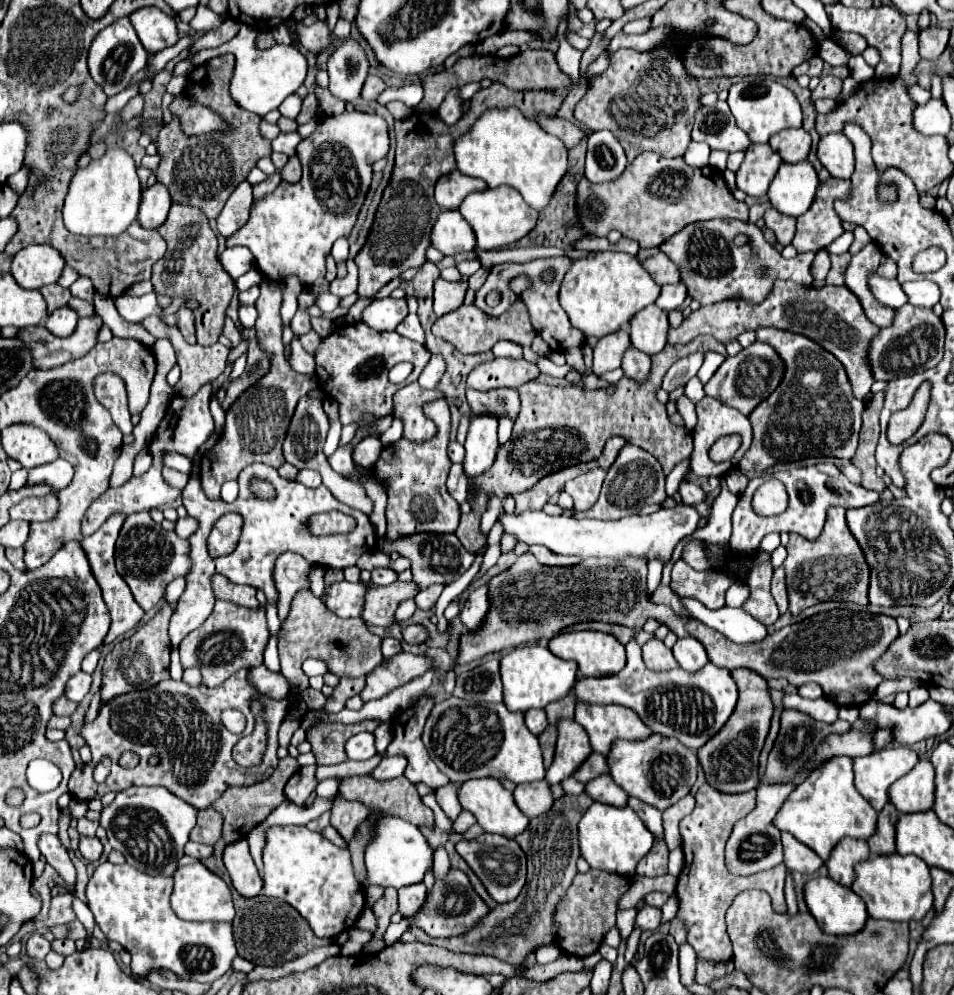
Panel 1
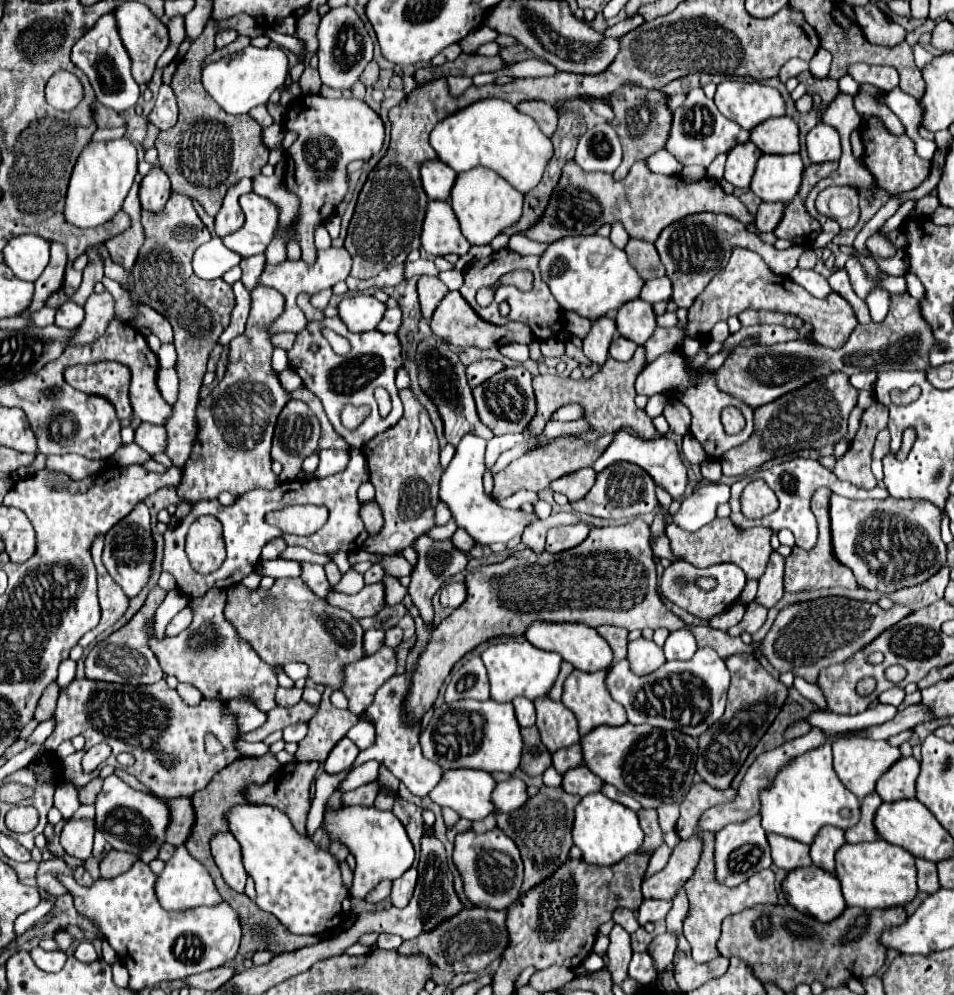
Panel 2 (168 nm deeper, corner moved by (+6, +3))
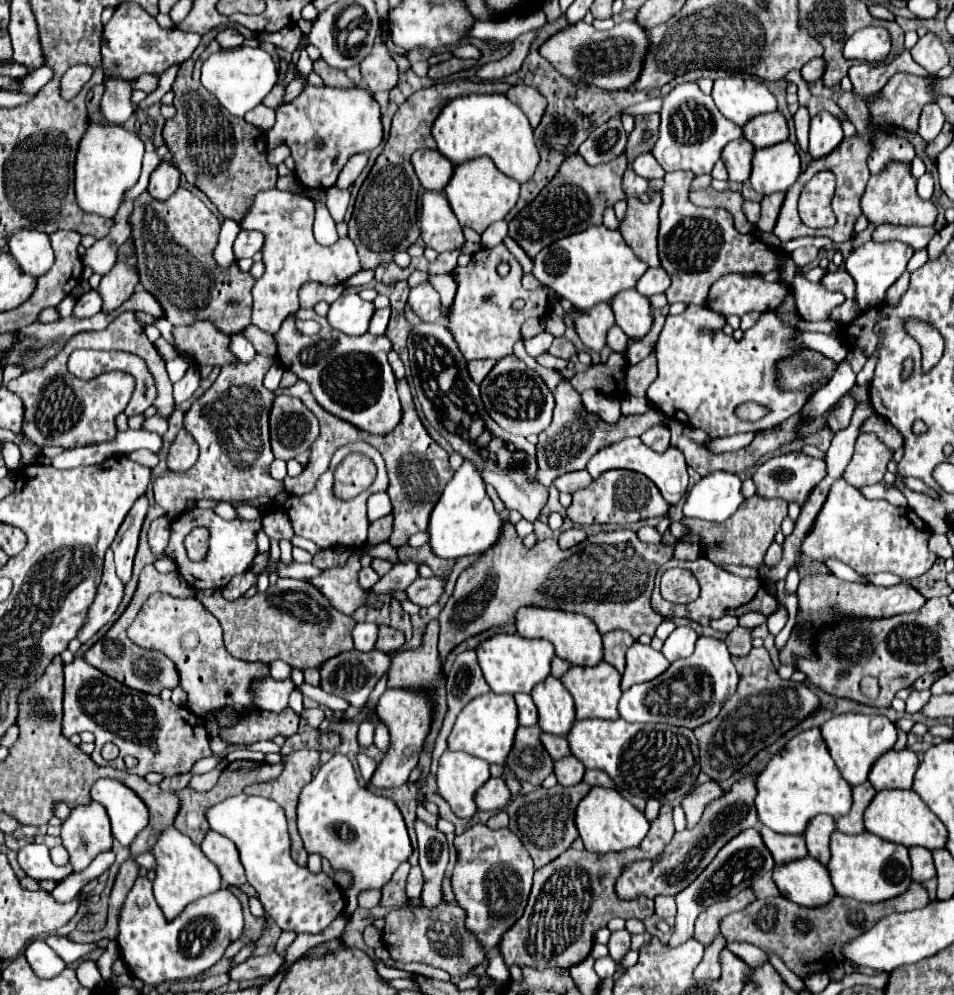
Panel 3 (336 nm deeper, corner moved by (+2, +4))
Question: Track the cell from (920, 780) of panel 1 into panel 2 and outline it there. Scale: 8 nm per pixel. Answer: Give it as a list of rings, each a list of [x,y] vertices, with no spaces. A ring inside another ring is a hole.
[[[914,756],[900,758],[886,770],[878,782],[876,782],[876,792],[884,802],[896,802],[904,798],[914,798],[914,782],[920,774],[920,762]]]

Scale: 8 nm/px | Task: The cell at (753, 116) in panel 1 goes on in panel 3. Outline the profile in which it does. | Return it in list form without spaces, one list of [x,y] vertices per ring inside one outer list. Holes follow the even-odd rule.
[[[750,77],[716,79],[712,99],[726,119],[744,127],[756,115],[774,113],[778,109],[776,97],[770,89]]]

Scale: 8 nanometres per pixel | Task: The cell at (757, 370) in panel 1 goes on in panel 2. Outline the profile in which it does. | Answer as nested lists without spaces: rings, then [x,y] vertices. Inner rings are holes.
[[[892,294],[890,296],[890,312],[882,324],[858,324],[848,342],[840,350],[832,350],[826,346],[816,344],[814,340],[794,340],[774,346],[752,346],[752,348],[736,348],[734,354],[718,368],[716,378],[718,386],[728,394],[738,394],[744,402],[758,408],[764,404],[774,402],[776,398],[798,390],[812,380],[822,380],[834,372],[842,372],[852,376],[864,370],[924,370],[928,366],[928,352],[934,346],[934,338],[930,334],[930,326],[922,318],[918,310],[918,300],[906,294]]]

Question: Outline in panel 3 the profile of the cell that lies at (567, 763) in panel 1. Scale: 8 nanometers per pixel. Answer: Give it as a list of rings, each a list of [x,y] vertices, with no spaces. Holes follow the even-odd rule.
[[[552,675],[534,687],[532,699],[538,707],[538,725],[544,733],[566,737],[576,721],[574,699]]]

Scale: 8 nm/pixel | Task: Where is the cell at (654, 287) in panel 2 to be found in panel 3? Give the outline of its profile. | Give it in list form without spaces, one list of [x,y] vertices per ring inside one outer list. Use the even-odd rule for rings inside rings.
[[[658,267],[658,269],[648,269],[640,277],[636,291],[642,293],[644,297],[652,297],[652,295],[658,295],[658,293],[664,293],[668,287],[670,287],[670,277],[662,267]]]

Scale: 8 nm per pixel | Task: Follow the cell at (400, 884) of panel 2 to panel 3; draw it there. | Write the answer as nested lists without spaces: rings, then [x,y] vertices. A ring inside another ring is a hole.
[[[412,867],[410,869],[410,875],[408,875],[408,881],[406,881],[406,895],[410,901],[416,901],[420,897],[420,891],[422,891],[422,871],[420,867]]]

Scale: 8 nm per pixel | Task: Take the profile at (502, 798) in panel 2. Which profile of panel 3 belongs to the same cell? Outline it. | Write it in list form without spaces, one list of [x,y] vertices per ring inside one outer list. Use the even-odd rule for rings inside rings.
[[[490,779],[482,789],[478,789],[476,805],[480,811],[498,811],[508,805],[510,797],[512,795],[504,779]]]

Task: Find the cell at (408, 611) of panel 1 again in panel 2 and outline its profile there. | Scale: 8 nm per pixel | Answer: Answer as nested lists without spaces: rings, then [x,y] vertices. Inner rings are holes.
[[[386,574],[386,576],[382,578],[382,584],[384,584],[384,592],[386,592],[386,596],[384,596],[386,604],[394,606],[394,604],[398,604],[398,602],[406,596],[406,588],[398,582],[396,576]]]

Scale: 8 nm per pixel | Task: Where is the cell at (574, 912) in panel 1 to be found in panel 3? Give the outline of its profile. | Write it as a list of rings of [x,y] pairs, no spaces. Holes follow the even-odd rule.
[[[668,803],[662,805],[662,813],[650,823],[650,831],[642,845],[626,849],[622,853],[588,853],[588,851],[564,851],[556,861],[550,861],[534,873],[534,885],[520,921],[504,933],[500,953],[506,967],[574,967],[582,963],[594,945],[594,933],[612,917],[624,915],[624,919],[646,919],[654,913],[654,901],[648,897],[636,897],[622,901],[614,893],[614,883],[622,875],[622,869],[638,859],[656,859],[666,845],[672,841],[672,809]],[[582,911],[582,913],[574,913]],[[572,913],[572,915],[570,915]]]

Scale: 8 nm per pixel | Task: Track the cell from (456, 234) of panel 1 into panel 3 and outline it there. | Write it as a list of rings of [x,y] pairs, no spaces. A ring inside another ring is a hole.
[[[426,191],[422,197],[422,213],[420,213],[420,229],[426,247],[444,253],[444,251],[460,251],[466,243],[462,227],[448,205],[444,193]]]

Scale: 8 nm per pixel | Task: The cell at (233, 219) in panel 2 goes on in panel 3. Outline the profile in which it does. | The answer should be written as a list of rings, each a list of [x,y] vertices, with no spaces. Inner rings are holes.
[[[266,189],[254,195],[248,211],[242,221],[238,221],[240,229],[258,229],[265,235],[262,247],[262,261],[266,271],[254,283],[254,307],[252,307],[252,325],[274,335],[278,333],[282,321],[292,317],[298,309],[298,289],[306,281],[318,281],[322,285],[338,285],[348,277],[360,271],[360,261],[354,243],[346,239],[338,239],[338,243],[330,247],[322,247],[316,243],[312,235],[314,223],[314,203],[310,197],[298,197],[288,191]]]

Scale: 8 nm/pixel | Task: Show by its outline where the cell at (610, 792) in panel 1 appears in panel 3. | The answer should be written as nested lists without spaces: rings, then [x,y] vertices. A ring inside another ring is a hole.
[[[564,757],[562,761],[554,763],[554,773],[558,777],[560,785],[578,785],[578,781],[582,781],[586,767],[576,759],[576,757]]]

